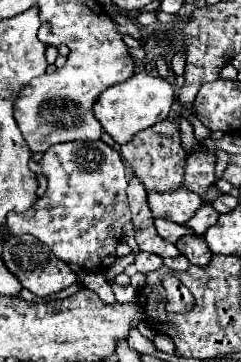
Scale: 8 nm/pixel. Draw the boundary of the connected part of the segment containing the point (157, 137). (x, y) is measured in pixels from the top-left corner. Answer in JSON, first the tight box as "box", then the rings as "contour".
{"box":[121,119,187,191],"contour":[[[165,119],[153,127],[137,133],[129,143],[121,145],[123,159],[133,167],[133,173],[145,183],[147,191],[171,191],[183,185],[183,167],[187,161],[187,151],[181,145],[179,125]]]}

